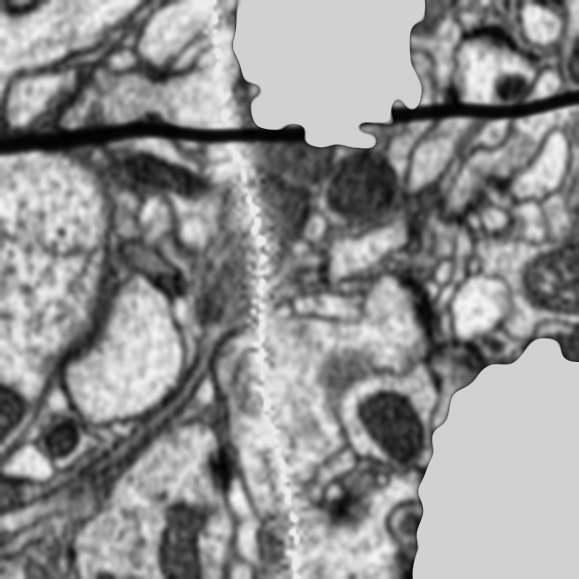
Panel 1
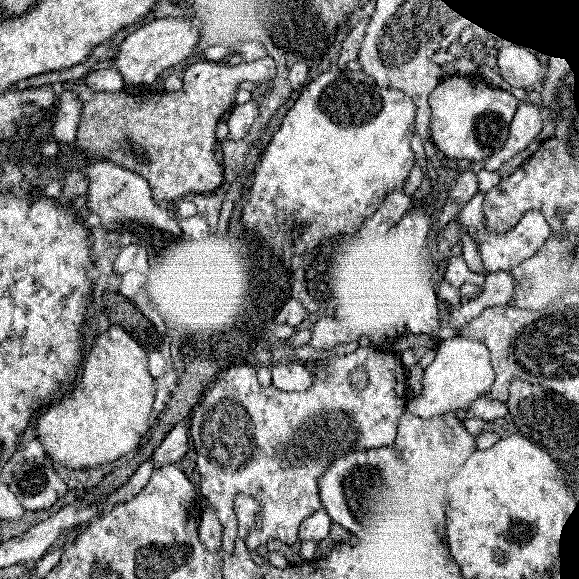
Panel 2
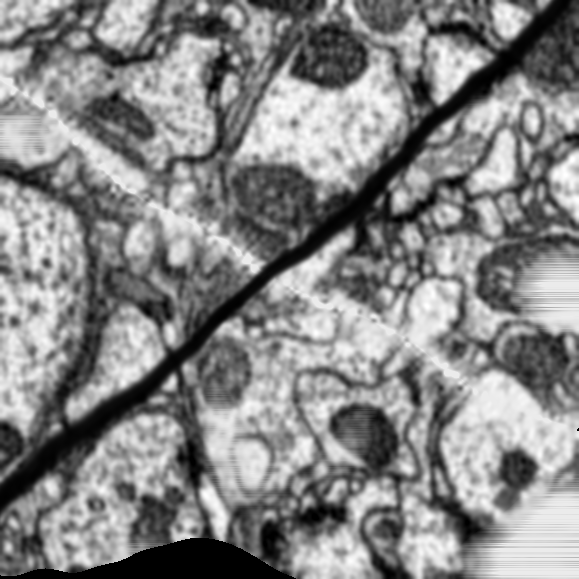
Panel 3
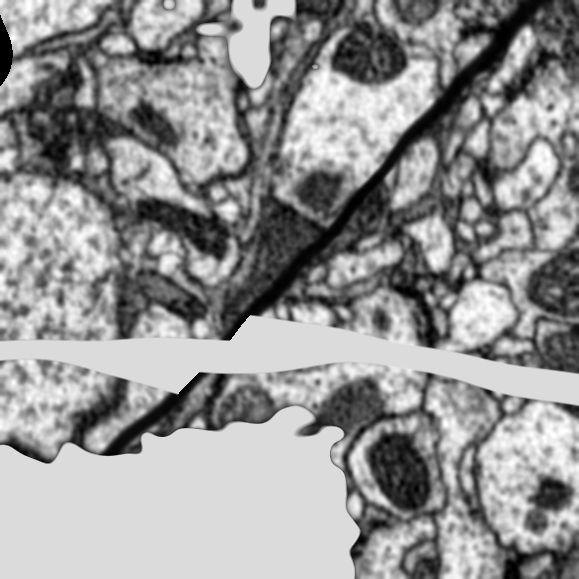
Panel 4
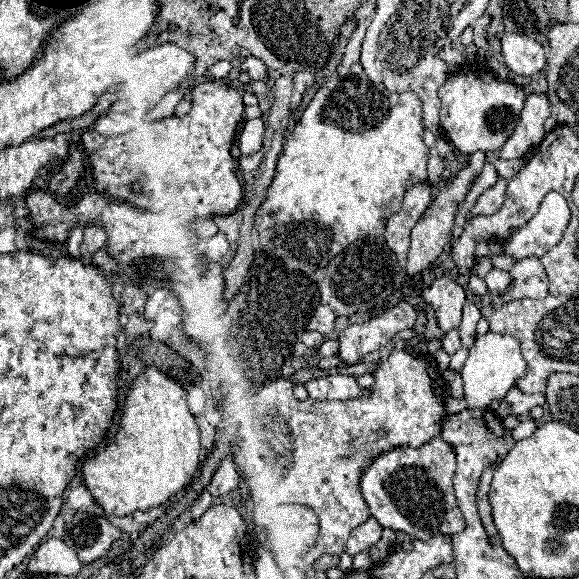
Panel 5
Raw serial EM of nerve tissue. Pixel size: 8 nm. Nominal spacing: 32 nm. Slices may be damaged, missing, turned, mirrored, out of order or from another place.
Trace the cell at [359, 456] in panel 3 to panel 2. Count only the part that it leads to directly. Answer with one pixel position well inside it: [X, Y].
[365, 492]

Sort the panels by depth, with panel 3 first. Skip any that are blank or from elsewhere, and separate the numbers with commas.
3, 1, 5, 4, 2

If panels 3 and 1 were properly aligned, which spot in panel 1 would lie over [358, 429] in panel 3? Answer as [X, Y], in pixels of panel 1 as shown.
[384, 418]

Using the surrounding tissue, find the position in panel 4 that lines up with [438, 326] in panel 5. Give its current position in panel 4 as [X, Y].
[426, 267]

